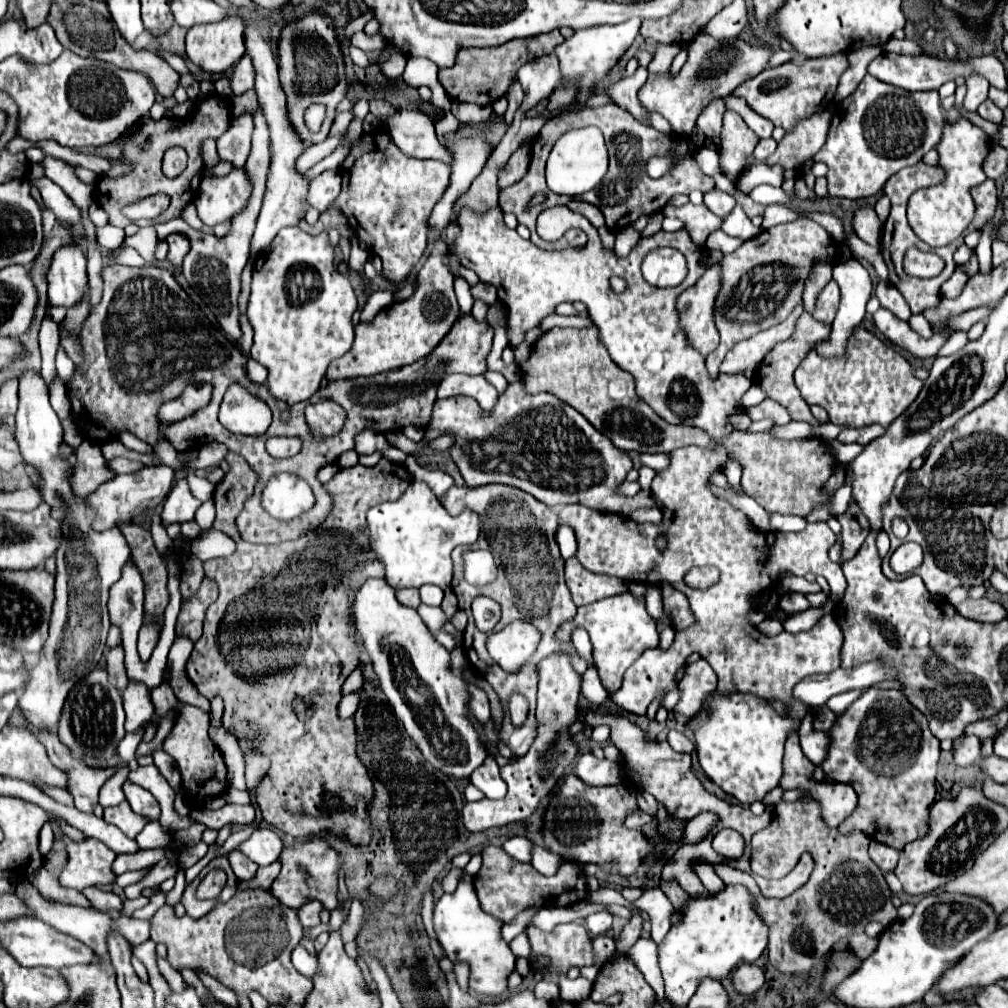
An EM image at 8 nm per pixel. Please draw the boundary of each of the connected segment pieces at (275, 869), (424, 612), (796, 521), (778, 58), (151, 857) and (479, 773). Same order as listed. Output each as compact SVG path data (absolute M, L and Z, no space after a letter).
M273 861L273 865L267 865L267 867L259 867L257 871L257 877L251 879L251 881L241 881L239 883L239 889L269 889L271 883L275 881L275 877L279 875L279 869L281 869L281 861Z
M419 605L417 613L421 615L423 623L429 627L431 633L437 633L441 629L441 625L445 623L445 613L441 607L431 607L431 605Z
M769 513L769 525L771 525L771 531L801 531L801 529L805 529L807 521L803 521L803 517L795 517L795 515Z
M779 49L779 51L775 51L775 53L771 55L771 61L767 63L767 67L777 67L777 65L781 65L781 63L785 63L789 61L789 59L793 59L796 54L797 52L794 49L789 52Z
M145 849L145 851L139 851L135 855L117 855L117 859L113 863L113 871L117 875L121 875L125 871L145 869L149 865L155 865L163 857L165 857L165 851L163 849Z
M489 755L481 767L477 767L471 775L471 783L479 787L487 797L491 799L503 799L507 793L507 785L499 775L499 765L495 759Z

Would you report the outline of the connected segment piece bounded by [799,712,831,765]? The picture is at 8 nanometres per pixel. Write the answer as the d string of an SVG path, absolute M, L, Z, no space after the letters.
M807 712L803 719L803 725L799 729L799 739L801 739L801 747L803 753L807 753L807 757L819 765L825 755L827 755L827 745L829 745L829 733L827 731L813 731L813 715Z

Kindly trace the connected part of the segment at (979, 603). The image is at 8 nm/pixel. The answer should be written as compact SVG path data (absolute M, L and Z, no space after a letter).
M987 597L983 599L967 599L965 603L961 603L957 607L957 611L969 619L975 619L975 621L983 621L983 623L995 623L995 621L1001 621L1003 617L1007 617L1007 609L997 603L997 601L991 601Z

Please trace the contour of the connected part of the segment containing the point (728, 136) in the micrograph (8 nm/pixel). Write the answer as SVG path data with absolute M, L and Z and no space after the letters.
M737 113L723 115L721 129L721 169L729 179L737 179L737 175L745 167L745 157L753 153L759 137L745 125L745 121Z

